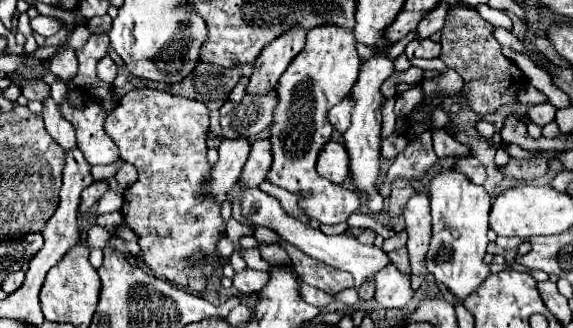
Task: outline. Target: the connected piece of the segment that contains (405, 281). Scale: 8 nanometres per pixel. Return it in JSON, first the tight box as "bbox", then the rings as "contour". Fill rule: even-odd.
{"bbox":[374,265,412,307],"contour":[[[388,265],[382,269],[376,277],[376,293],[374,299],[382,307],[404,307],[412,299],[412,289],[410,289],[410,279],[402,275],[396,265]]]}

